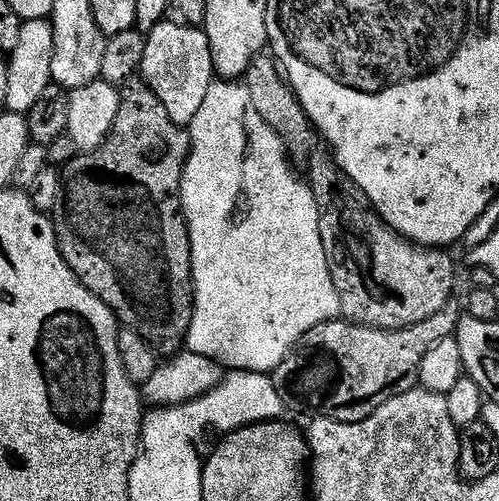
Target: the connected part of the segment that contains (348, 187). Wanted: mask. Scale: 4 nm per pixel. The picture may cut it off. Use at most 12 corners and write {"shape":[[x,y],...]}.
{"shape":[[329,152],[308,184],[341,316],[409,329],[454,261],[389,229]]}

